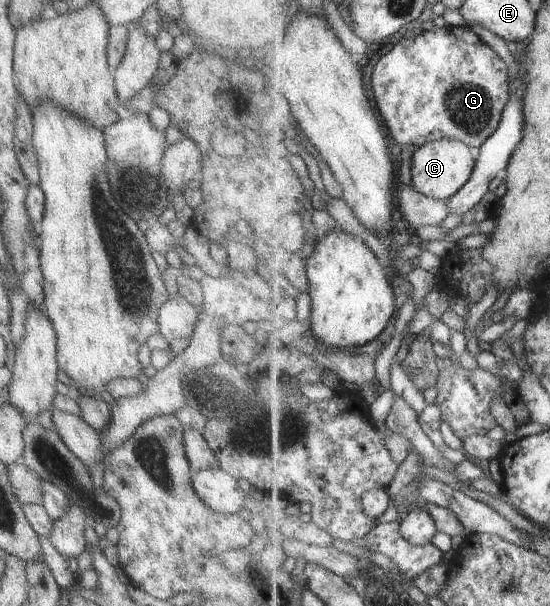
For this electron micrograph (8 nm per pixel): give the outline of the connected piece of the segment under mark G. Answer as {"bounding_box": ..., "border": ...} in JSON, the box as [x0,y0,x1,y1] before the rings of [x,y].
{"bounding_box":[368,25,510,148],"border":[[[445,25],[415,38],[406,35],[395,46],[379,52],[374,61],[376,67],[368,75],[369,89],[398,146],[420,148],[428,141],[445,138],[462,141],[470,148],[481,148],[499,129],[510,94],[508,65],[470,27]]]}

